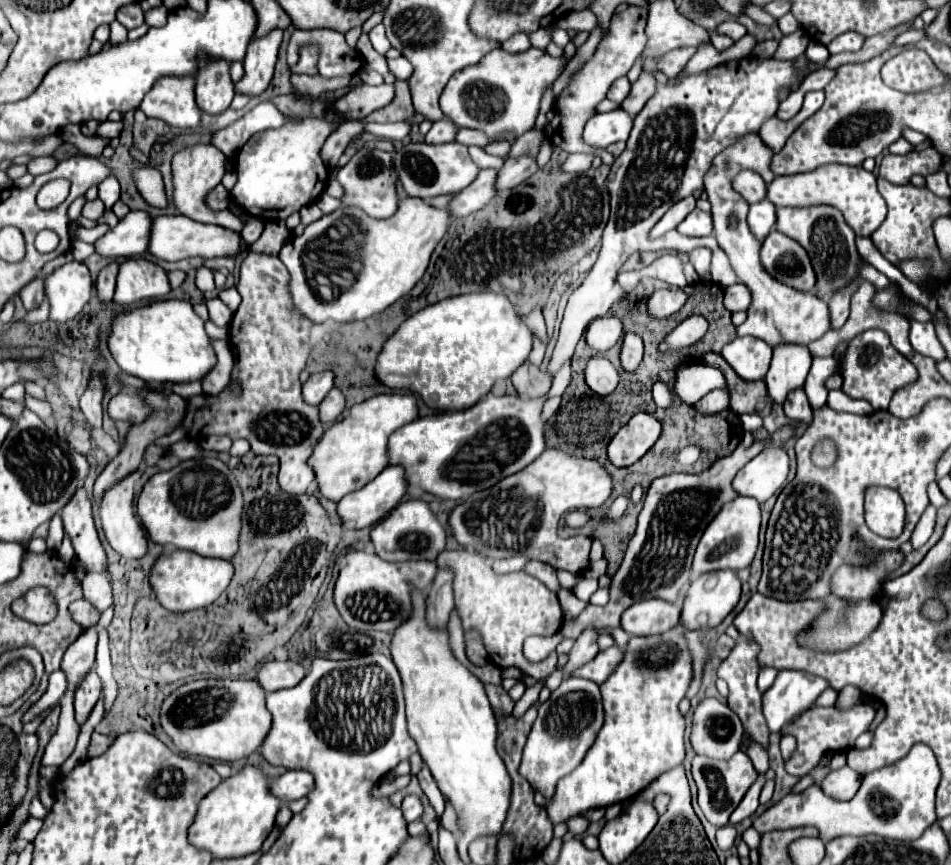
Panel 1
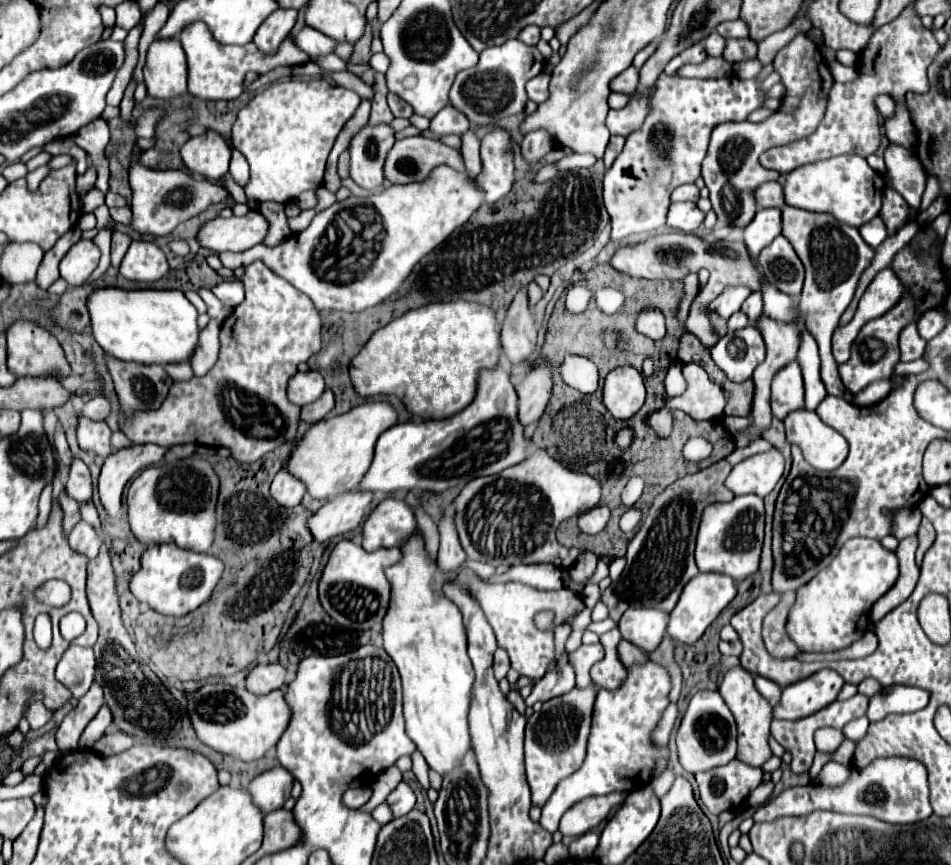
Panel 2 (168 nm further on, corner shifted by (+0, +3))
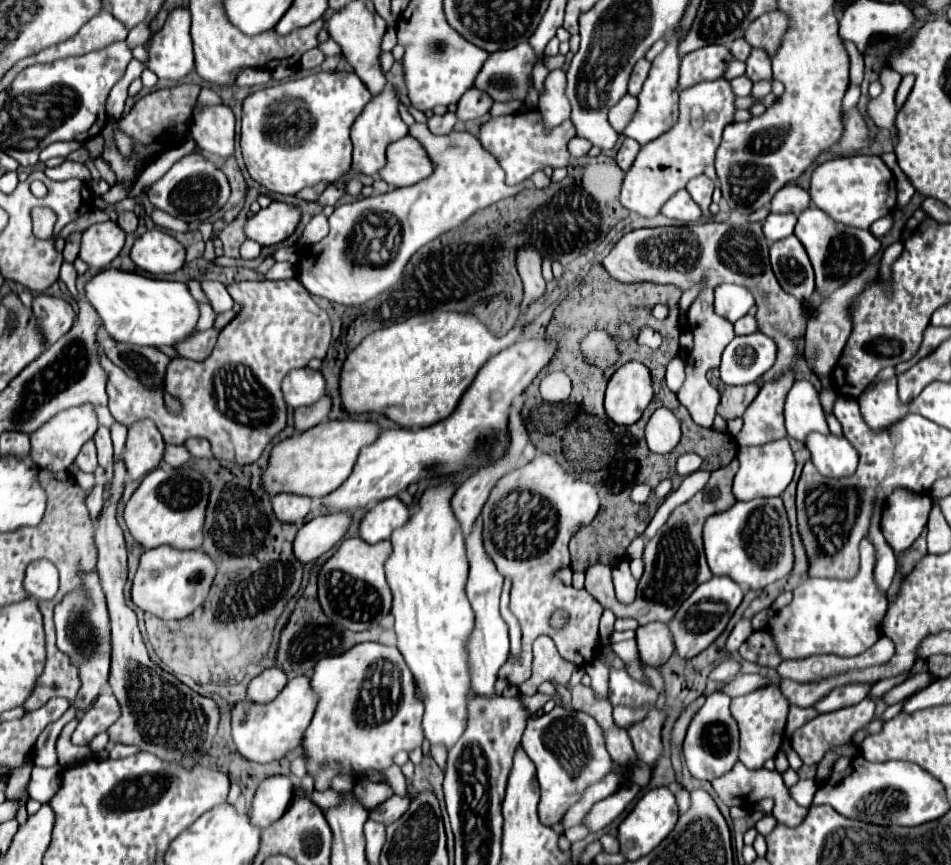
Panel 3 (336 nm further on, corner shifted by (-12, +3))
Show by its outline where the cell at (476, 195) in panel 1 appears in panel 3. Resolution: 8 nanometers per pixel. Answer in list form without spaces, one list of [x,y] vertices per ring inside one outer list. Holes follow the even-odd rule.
[[[534,109],[534,111],[530,111],[530,113],[514,113],[514,115],[498,117],[498,119],[492,119],[492,121],[488,121],[488,123],[484,123],[484,125],[480,127],[478,139],[480,139],[482,147],[486,147],[486,149],[496,157],[498,165],[506,171],[506,185],[518,185],[518,183],[522,183],[524,179],[528,179],[534,171],[544,169],[546,165],[550,165],[550,167],[554,167],[554,169],[556,169],[556,167],[566,167],[566,165],[570,163],[570,153],[568,153],[568,149],[566,149],[566,143],[568,143],[574,135],[576,135],[576,133],[574,133],[572,121],[566,121],[566,123],[562,123],[560,127],[552,129],[550,133],[546,133],[544,127],[542,127],[542,117],[540,117],[540,113]]]

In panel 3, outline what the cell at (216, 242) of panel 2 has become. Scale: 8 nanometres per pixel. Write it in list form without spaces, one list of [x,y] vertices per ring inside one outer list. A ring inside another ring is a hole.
[[[272,201],[270,207],[260,209],[244,225],[244,235],[256,243],[276,245],[288,239],[300,221],[300,211],[292,205]]]

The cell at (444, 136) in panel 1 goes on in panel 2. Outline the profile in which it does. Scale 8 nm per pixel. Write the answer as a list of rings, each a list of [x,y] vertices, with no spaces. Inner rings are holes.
[[[446,105],[432,121],[430,121],[430,131],[438,135],[462,135],[470,129],[470,123],[466,121],[464,113],[454,109],[452,105]]]

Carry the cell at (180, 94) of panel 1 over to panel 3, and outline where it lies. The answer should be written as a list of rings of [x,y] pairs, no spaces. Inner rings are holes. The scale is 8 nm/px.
[[[188,9],[172,11],[164,27],[154,35],[148,69],[154,71],[160,79],[170,81],[180,81],[194,69]]]

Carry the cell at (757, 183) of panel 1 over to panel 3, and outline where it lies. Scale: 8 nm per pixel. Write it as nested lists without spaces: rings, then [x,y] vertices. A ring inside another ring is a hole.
[[[784,185],[774,197],[772,197],[772,213],[794,213],[798,215],[802,209],[810,205],[810,195],[798,185]]]

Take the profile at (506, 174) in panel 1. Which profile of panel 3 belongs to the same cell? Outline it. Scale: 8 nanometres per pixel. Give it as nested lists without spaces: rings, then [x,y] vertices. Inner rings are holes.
[[[562,69],[550,71],[550,75],[546,77],[544,83],[546,83],[546,93],[540,95],[538,111],[540,111],[540,115],[544,119],[544,127],[548,131],[570,119],[570,103],[564,95],[566,73]]]

